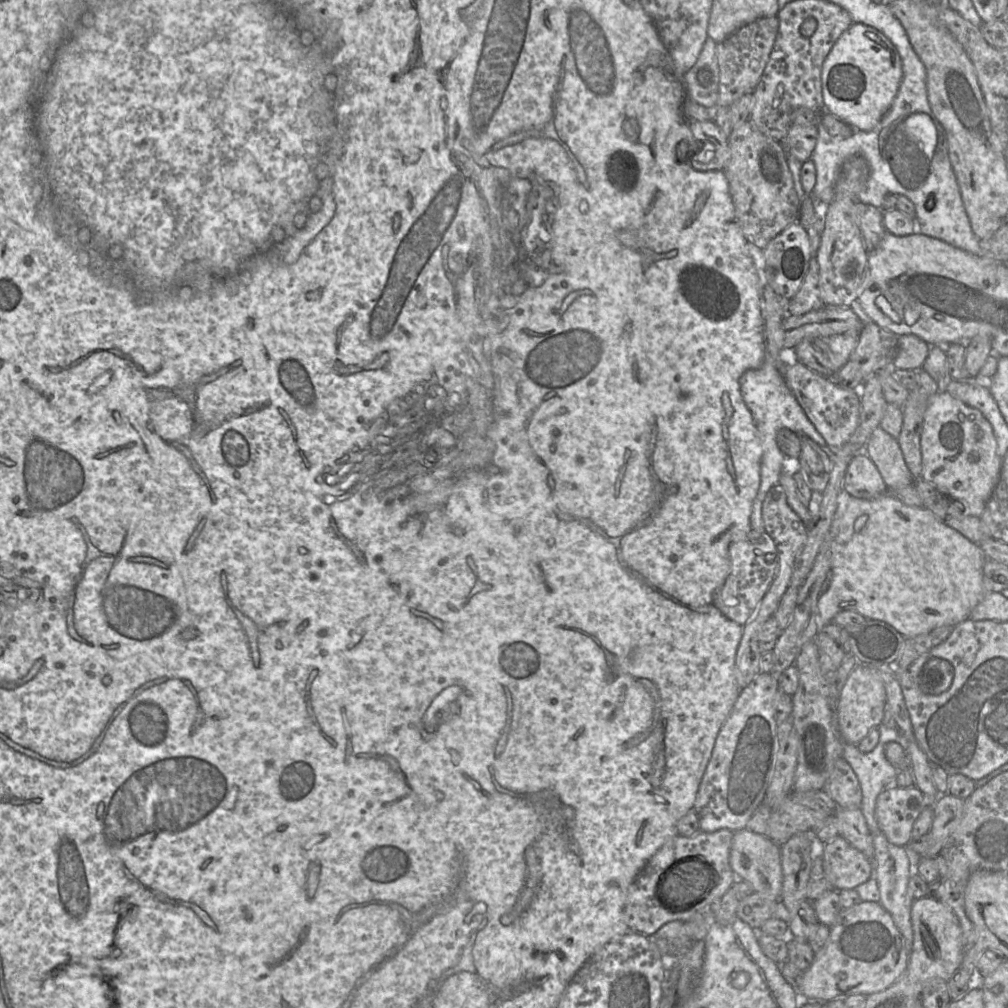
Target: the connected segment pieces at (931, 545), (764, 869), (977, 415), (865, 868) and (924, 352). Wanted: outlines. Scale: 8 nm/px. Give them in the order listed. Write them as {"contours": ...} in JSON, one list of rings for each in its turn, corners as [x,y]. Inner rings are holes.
{"contours":[[[[886,493],[872,500],[845,497],[839,504],[836,517],[832,523],[829,537],[832,539],[832,570],[829,589],[820,595],[818,601],[817,626],[818,631],[830,623],[834,616],[842,611],[854,611],[866,620],[879,620],[892,626],[905,638],[914,638],[926,634],[941,626],[956,626],[969,619],[971,611],[983,600],[987,594],[983,586],[983,565],[986,561],[979,544],[969,541],[958,531],[945,525],[930,510],[903,504],[890,493]]],[[[748,829],[738,830],[733,833],[729,862],[737,879],[750,883],[754,892],[763,894],[770,900],[781,901],[783,873],[780,846]]],[[[939,390],[927,402],[921,454],[922,479],[959,505],[962,515],[980,518],[999,481],[1002,465],[992,427],[983,414]]],[[[842,836],[824,845],[822,857],[824,878],[836,891],[855,889],[873,876],[873,862]]],[[[913,334],[898,336],[898,348],[892,368],[920,370],[929,353],[930,345]]]]}

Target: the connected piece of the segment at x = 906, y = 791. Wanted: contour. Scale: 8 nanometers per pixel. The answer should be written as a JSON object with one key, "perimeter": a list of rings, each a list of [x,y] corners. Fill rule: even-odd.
{"perimeter":[[[916,786],[884,789],[876,799],[875,818],[891,844],[906,847],[913,825],[926,806],[928,801]]]}

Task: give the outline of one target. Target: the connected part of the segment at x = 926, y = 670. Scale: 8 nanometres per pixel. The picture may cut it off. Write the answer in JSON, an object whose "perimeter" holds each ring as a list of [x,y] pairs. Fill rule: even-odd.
{"perimeter":[[[930,658],[917,676],[920,690],[929,695],[939,695],[952,683],[954,670],[952,665],[941,658]]]}

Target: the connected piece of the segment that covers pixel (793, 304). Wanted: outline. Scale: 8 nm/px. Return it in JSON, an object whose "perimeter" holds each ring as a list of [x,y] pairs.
{"perimeter":[[[812,256],[808,272],[799,291],[788,302],[788,314],[803,315],[823,306],[819,290],[819,264],[817,257]]]}

